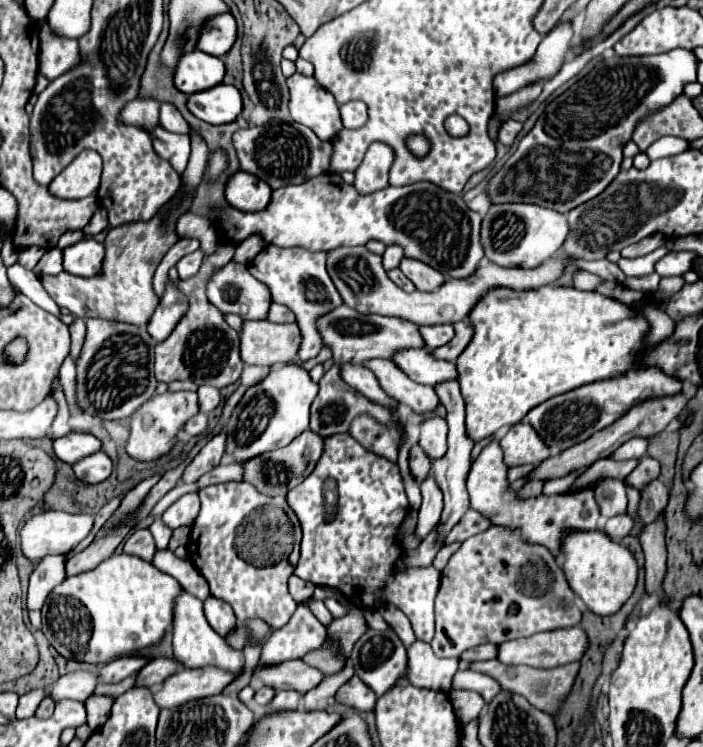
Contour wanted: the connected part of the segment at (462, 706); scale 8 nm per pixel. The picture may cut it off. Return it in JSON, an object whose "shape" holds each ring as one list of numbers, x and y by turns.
{"shape":[[452,688,448,692,448,698,452,700,452,706,456,708,456,716,460,716,460,730,464,730,468,722,476,720,486,704,478,692,464,690,464,688]]}

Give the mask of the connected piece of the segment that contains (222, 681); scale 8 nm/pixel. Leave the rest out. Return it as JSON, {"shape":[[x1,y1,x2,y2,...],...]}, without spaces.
{"shape":[[182,668,162,684,154,700,160,708,176,708,188,700,220,694,236,678,220,668]]}

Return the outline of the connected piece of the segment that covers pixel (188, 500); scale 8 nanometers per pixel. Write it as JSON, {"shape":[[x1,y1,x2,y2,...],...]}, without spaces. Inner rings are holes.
{"shape":[[184,494,182,498,178,498,164,514,162,514,162,520,168,528,178,528,178,526,188,526,196,520,200,512,200,500,198,500,198,494]]}

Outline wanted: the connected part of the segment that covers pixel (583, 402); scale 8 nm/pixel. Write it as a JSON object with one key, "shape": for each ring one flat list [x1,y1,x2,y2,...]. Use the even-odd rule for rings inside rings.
{"shape":[[648,368,642,372,632,372,628,376,610,378,610,380,602,380,596,384,594,382,584,384,576,390,554,396,548,402,532,408,526,420,532,424,536,434,540,434,544,444,550,448,550,454,560,454,566,448,588,440,594,432,604,430,606,426,614,424,620,416,624,416,624,412,628,412,628,408,632,408,640,402,646,402,646,400,674,396,680,390,682,390,680,380,676,380,676,378,672,380,670,376,666,376,664,372,660,372,656,368]]}

